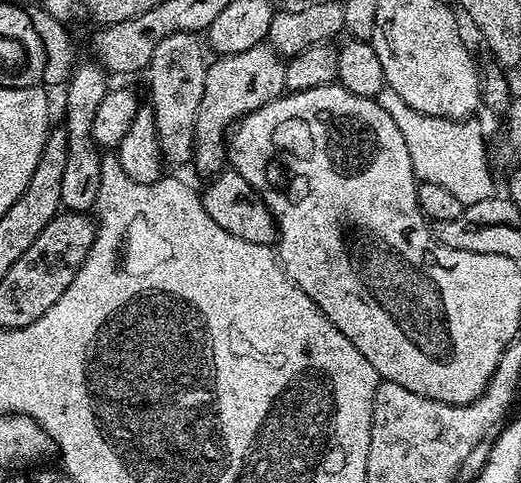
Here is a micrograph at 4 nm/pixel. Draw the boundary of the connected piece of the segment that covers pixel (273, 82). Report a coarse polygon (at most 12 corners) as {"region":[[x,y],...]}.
{"region":[[267,43],[208,64],[191,163],[225,171],[230,129],[279,100],[285,61]]}

